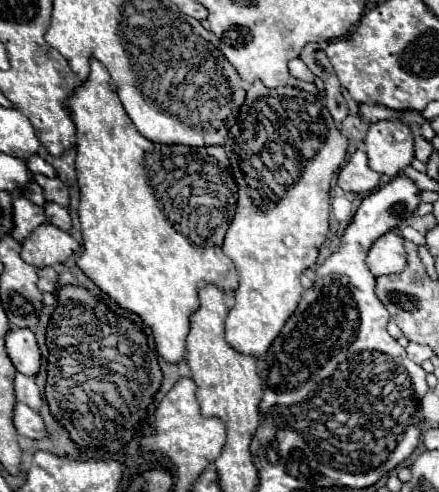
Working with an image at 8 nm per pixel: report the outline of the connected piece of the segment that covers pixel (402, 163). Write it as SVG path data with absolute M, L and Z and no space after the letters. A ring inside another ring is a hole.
M377 121L365 137L365 153L373 171L397 177L413 161L413 133L401 121Z

